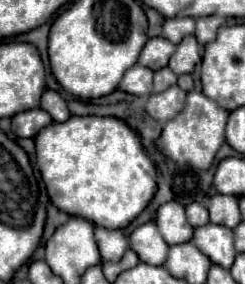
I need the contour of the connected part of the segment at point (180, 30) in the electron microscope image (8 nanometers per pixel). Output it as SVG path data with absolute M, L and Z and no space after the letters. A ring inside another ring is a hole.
M183 17L183 19L165 19L163 23L163 37L173 41L175 45L191 35L195 31L195 19L193 17Z

